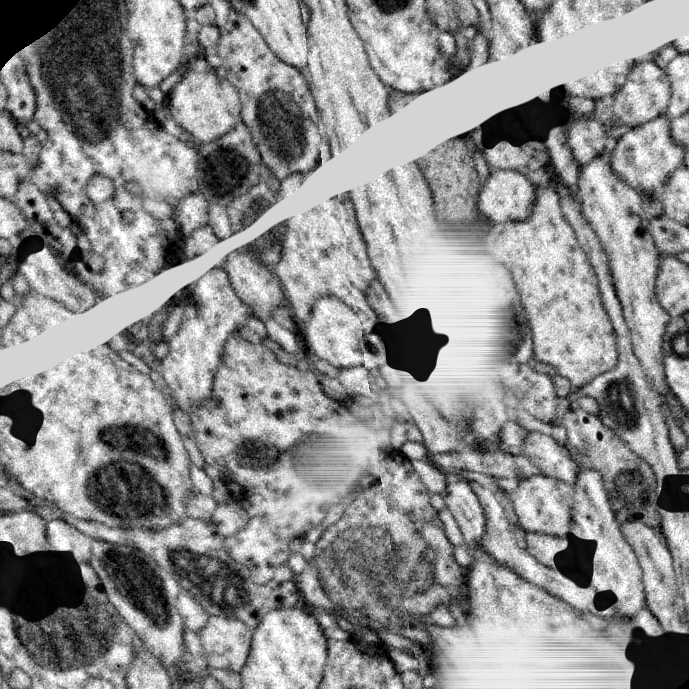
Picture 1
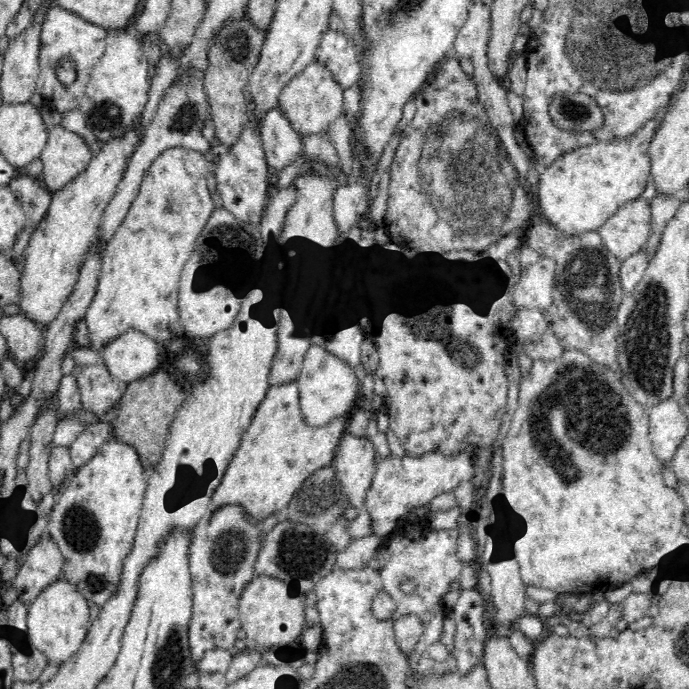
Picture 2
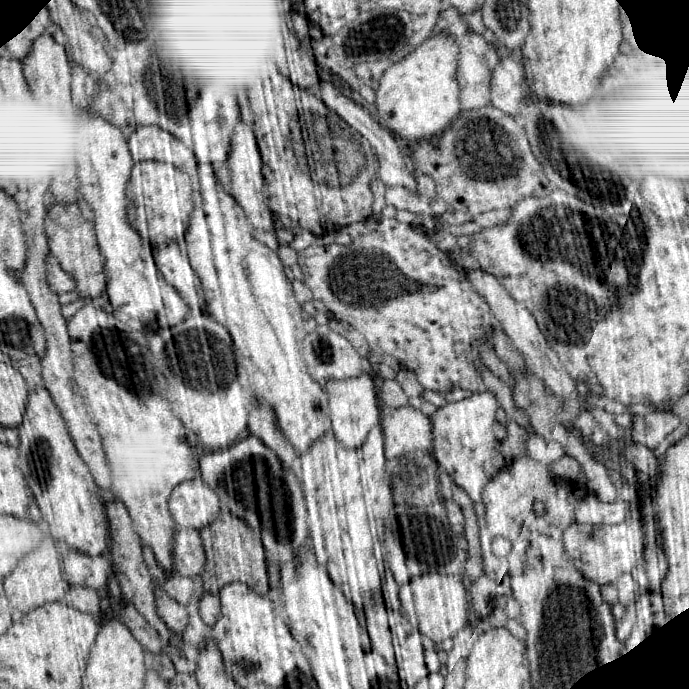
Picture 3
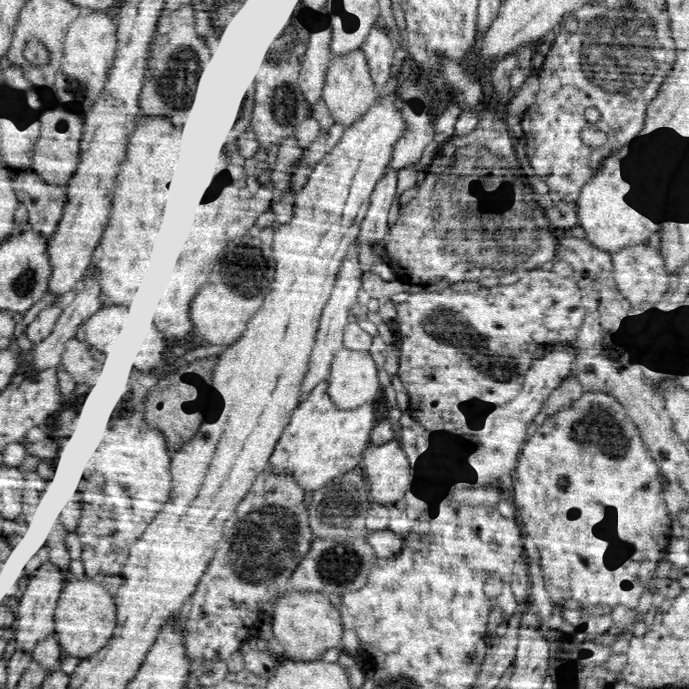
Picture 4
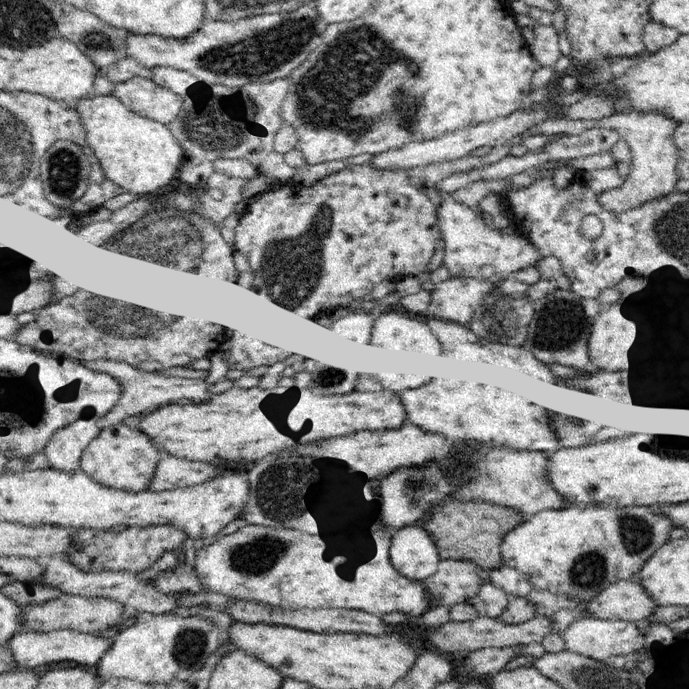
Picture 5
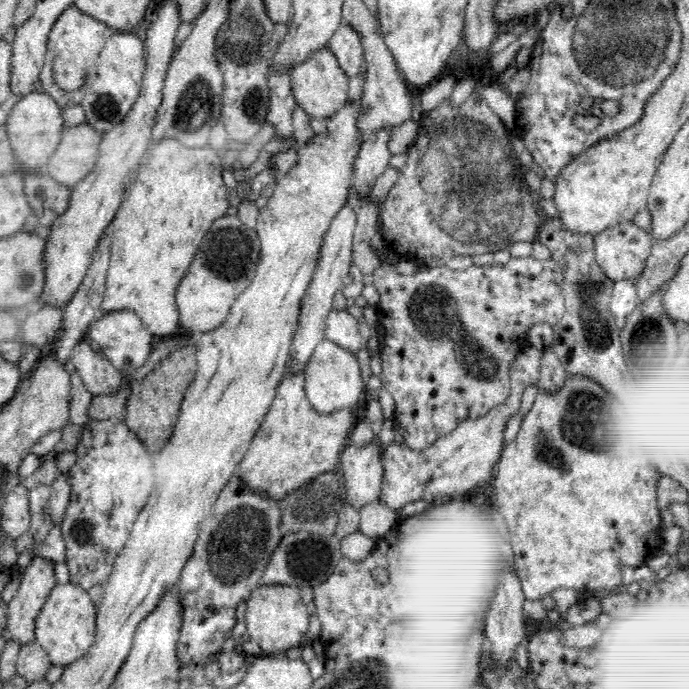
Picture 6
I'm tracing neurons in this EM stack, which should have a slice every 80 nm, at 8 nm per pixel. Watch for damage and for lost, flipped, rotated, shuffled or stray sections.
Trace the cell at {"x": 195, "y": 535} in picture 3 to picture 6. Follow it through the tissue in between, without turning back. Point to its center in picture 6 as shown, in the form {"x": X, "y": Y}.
{"x": 101, "y": 377}

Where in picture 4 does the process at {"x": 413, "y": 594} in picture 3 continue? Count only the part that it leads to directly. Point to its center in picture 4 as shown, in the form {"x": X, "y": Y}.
{"x": 308, "y": 625}

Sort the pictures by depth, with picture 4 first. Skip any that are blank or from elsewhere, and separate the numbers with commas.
4, 6, 1, 2, 5, 3

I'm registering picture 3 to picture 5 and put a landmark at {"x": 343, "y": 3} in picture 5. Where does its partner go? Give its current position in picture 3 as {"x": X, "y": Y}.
{"x": 659, "y": 194}

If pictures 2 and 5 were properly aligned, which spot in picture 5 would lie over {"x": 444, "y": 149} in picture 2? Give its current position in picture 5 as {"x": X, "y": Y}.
{"x": 124, "y": 320}

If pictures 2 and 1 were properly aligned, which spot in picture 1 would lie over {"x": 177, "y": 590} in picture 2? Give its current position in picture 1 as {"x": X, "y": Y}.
{"x": 289, "y": 50}

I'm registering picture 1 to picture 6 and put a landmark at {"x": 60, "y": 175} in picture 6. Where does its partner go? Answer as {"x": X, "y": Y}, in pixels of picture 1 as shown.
{"x": 671, "y": 267}

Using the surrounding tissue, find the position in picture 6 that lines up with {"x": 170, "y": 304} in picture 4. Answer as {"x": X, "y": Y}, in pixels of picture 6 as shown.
{"x": 155, "y": 289}

